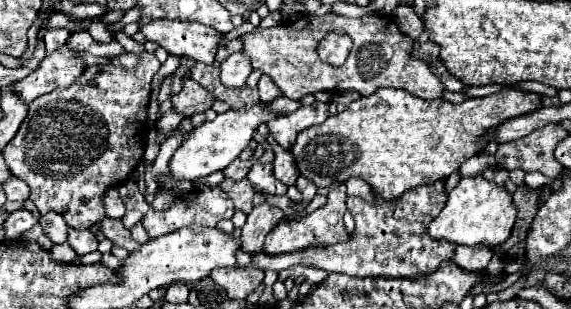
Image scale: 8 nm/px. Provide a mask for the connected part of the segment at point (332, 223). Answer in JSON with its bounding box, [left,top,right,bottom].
[263,184,349,254]

